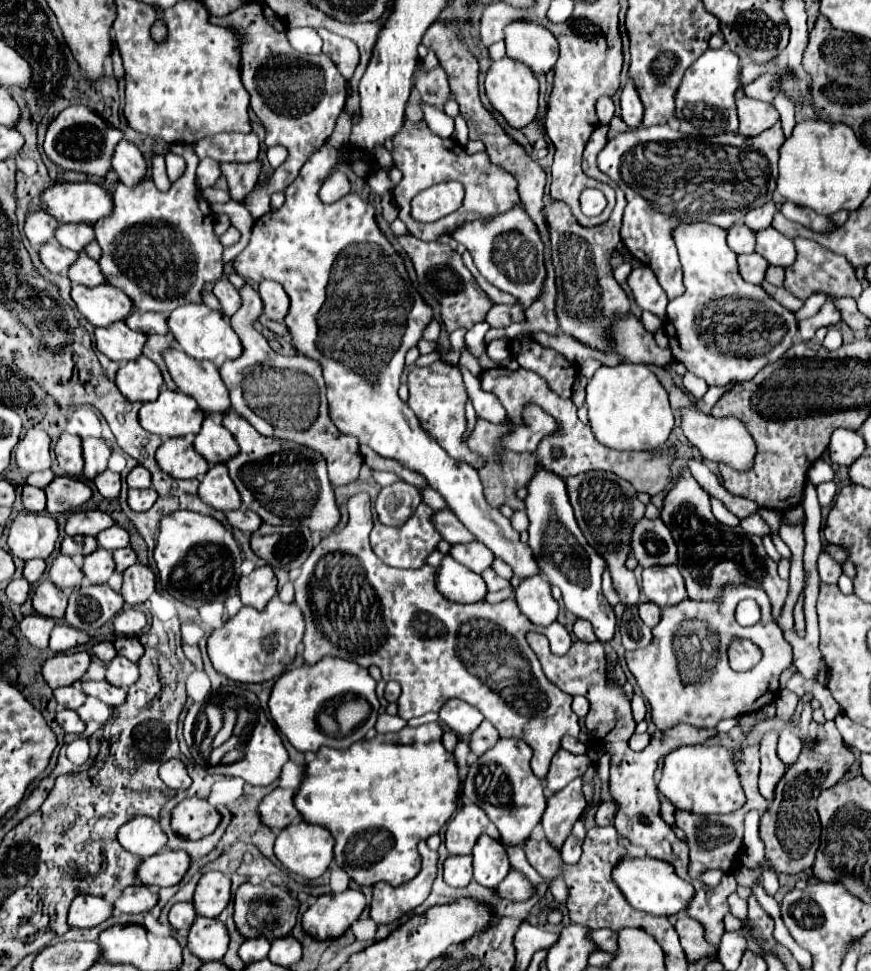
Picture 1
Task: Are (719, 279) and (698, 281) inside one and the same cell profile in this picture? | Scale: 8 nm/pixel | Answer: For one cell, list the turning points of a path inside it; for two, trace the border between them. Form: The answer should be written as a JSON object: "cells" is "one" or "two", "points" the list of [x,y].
{"cells":"one","points":[[706,287]]}

